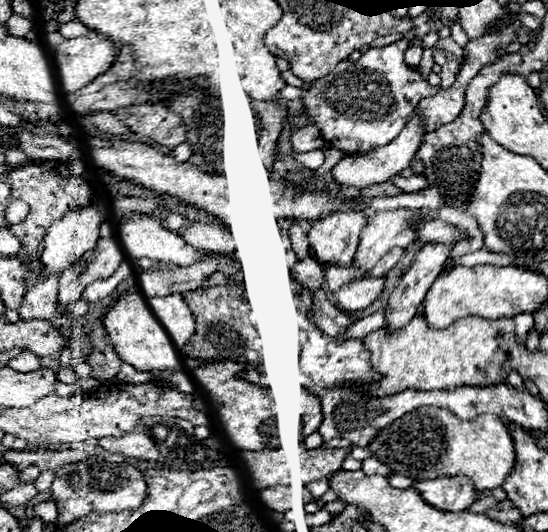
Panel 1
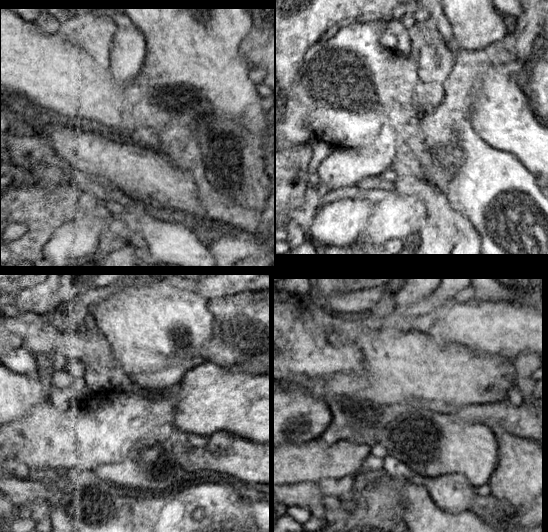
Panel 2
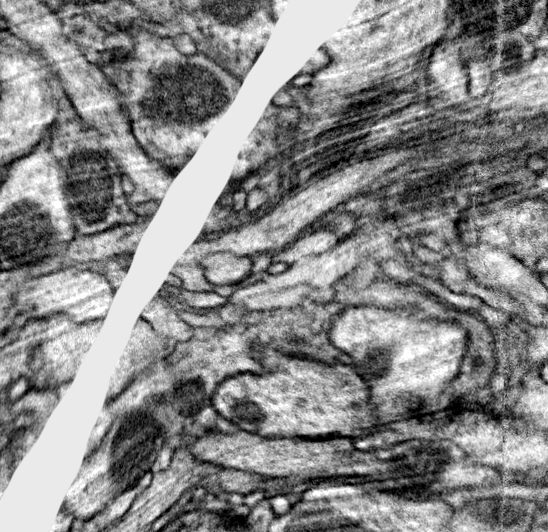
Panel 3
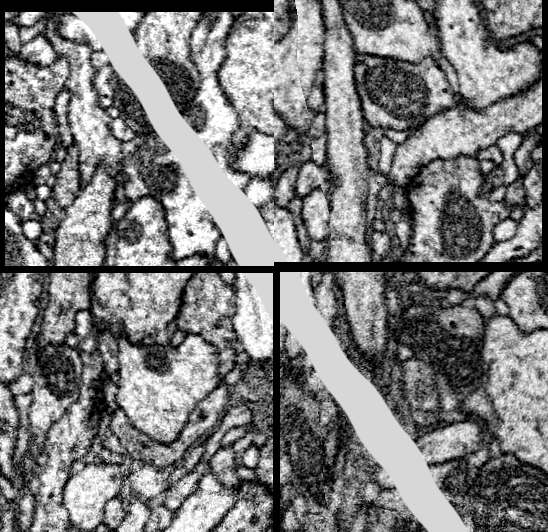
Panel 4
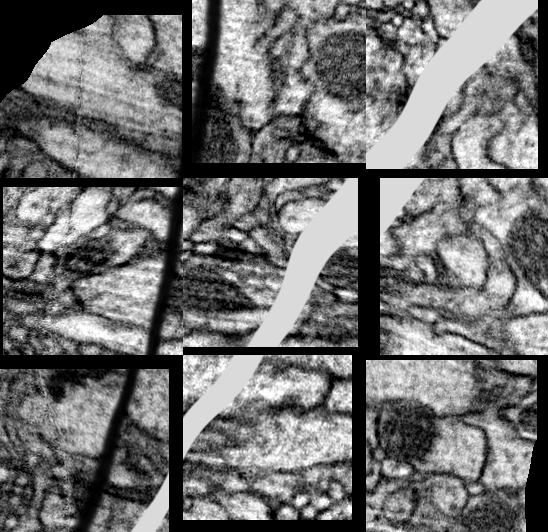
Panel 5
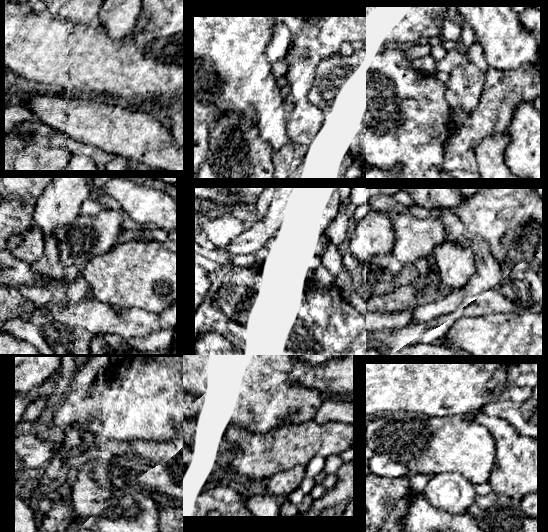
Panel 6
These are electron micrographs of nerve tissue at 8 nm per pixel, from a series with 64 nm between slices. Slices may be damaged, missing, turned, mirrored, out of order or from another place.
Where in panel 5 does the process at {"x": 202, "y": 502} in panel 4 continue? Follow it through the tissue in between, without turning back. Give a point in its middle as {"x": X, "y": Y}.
{"x": 81, "y": 216}

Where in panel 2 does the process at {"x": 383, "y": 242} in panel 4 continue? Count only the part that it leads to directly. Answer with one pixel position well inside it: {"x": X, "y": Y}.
{"x": 292, "y": 126}

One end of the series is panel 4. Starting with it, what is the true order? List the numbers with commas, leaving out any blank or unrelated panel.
4, 3, 1, 2, 6, 5

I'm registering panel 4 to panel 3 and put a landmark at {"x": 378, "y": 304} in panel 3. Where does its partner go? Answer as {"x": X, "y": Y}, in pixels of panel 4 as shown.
{"x": 215, "y": 387}

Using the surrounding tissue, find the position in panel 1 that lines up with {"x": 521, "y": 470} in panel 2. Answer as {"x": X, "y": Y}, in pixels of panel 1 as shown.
{"x": 537, "y": 468}

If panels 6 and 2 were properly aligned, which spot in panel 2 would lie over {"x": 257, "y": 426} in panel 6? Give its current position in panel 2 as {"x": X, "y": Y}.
{"x": 255, "y": 433}

